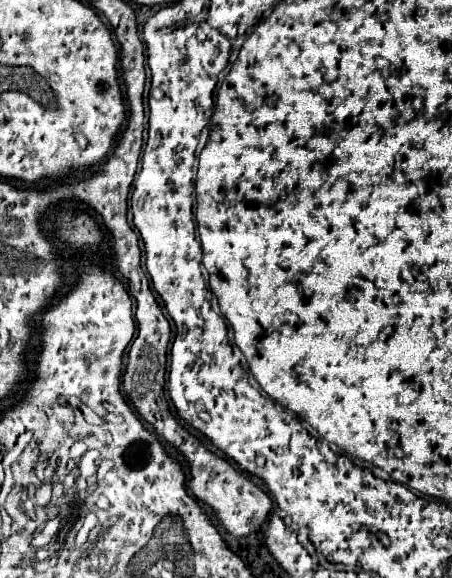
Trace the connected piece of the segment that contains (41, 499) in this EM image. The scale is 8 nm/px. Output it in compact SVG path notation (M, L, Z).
M45 481L37 489L35 494L36 507L46 508L51 502L52 482Z

